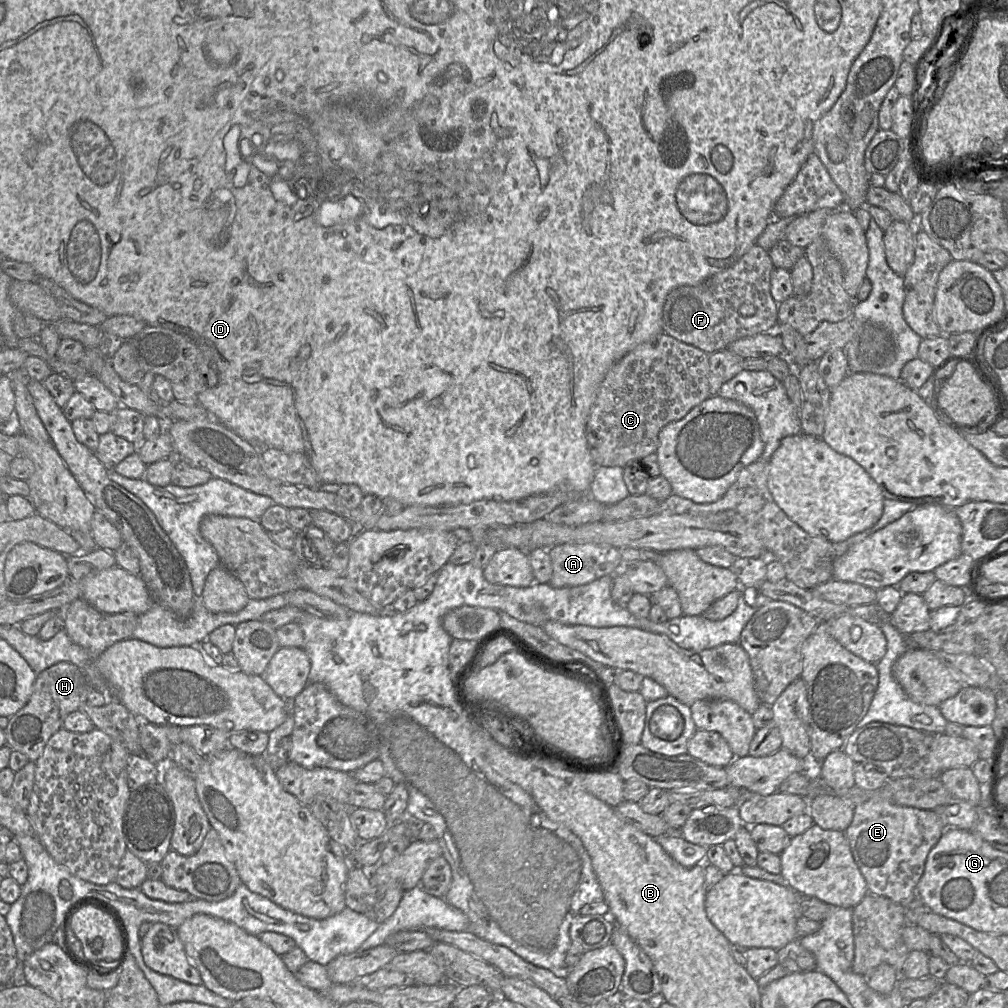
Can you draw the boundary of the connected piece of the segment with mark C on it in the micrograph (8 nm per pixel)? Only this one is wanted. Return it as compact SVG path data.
M664 332L652 341L636 346L608 370L588 416L585 436L594 464L596 467L623 468L631 461L639 461L656 453L661 429L670 422L682 419L695 406L710 397L707 353Z

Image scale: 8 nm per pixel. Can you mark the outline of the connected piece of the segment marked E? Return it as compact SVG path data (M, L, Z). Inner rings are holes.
M870 799L854 808L853 820L845 835L869 893L888 897L908 907L916 904L917 885L924 873L928 853L944 832L945 825L934 810Z

